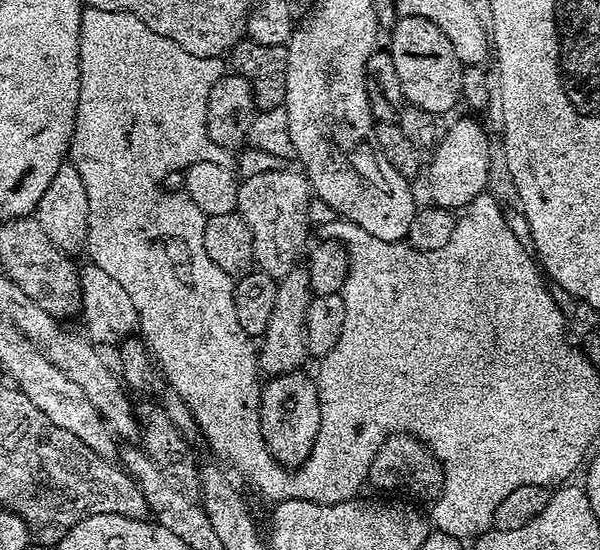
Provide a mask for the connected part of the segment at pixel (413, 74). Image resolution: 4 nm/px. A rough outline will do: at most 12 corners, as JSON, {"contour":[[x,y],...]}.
{"contour":[[404,16],[388,52],[403,102],[435,115],[459,104],[464,66],[448,35]]}

